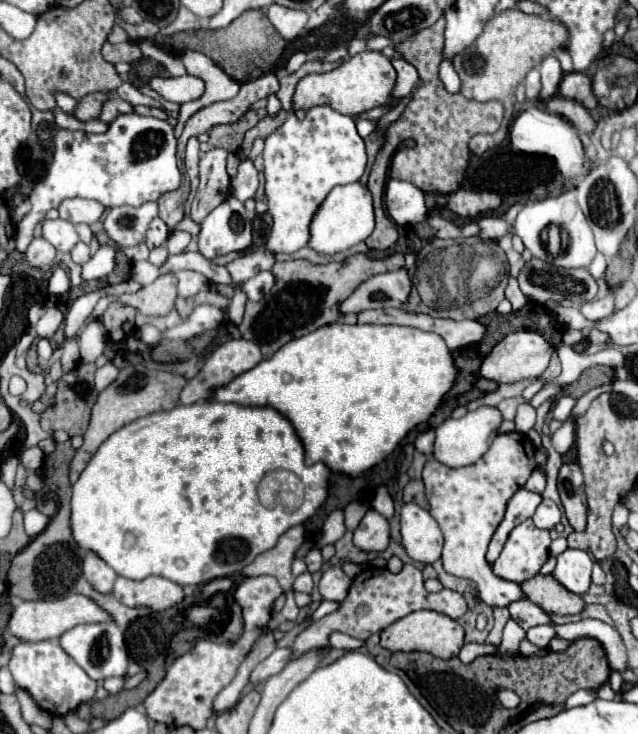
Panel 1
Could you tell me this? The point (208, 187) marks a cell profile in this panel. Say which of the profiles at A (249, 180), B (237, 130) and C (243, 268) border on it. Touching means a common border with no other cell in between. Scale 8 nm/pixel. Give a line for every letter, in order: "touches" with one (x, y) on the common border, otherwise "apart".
A: touches (230, 185)
B: touches (220, 147)
C: apart

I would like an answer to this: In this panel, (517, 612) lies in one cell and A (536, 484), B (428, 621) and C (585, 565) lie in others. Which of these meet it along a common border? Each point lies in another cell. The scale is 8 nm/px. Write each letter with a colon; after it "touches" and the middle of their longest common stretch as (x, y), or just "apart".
A: apart
B: apart
C: apart

